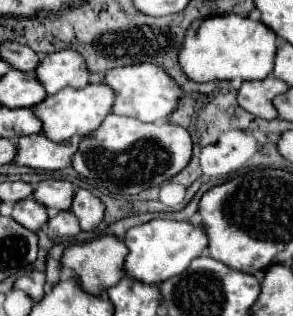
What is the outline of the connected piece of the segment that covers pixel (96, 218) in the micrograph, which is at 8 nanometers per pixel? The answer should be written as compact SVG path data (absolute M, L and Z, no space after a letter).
M77 189L75 197L73 197L73 205L71 211L75 213L75 217L79 219L81 231L91 231L99 225L99 221L103 219L103 211L105 205L101 203L99 197L91 195L87 189Z

